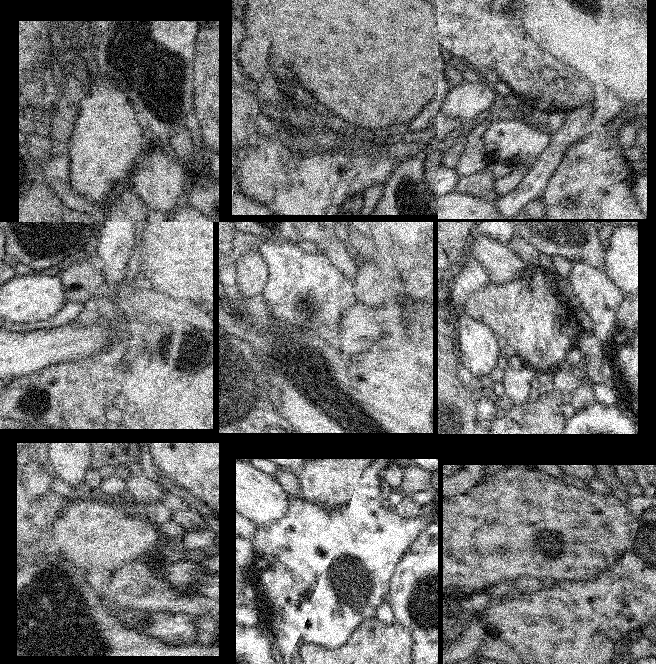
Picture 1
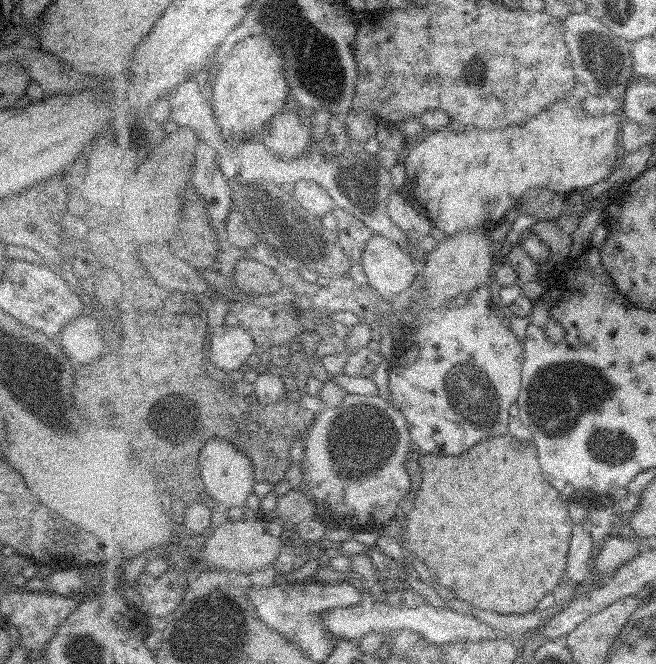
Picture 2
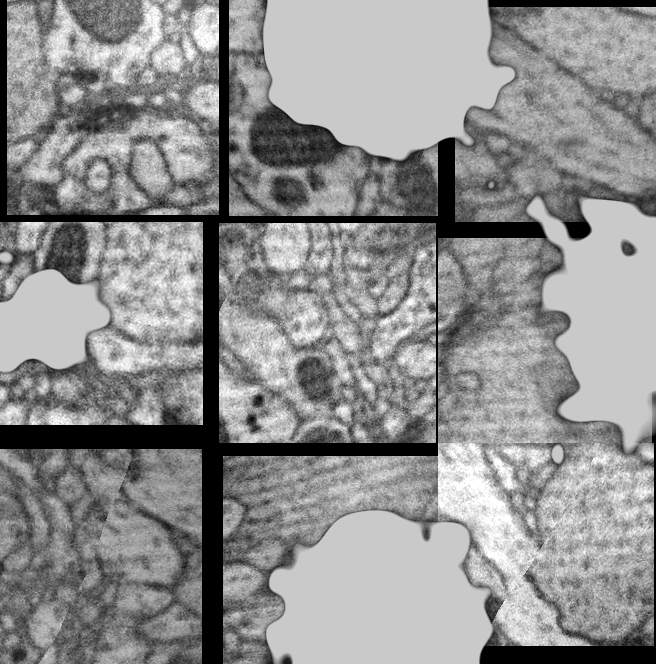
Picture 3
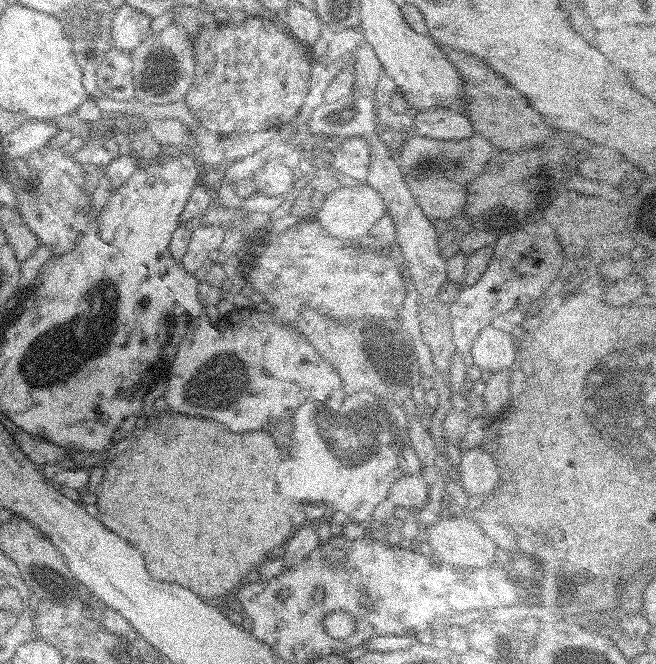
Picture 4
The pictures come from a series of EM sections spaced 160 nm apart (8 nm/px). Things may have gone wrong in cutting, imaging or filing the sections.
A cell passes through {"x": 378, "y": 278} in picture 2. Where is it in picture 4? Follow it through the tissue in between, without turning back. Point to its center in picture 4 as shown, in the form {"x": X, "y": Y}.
{"x": 349, "y": 210}

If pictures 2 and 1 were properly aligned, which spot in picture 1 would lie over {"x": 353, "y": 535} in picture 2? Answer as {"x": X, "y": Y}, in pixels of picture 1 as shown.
{"x": 201, "y": 521}

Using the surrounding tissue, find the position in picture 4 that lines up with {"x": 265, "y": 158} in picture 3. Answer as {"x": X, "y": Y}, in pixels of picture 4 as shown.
{"x": 27, "y": 375}

